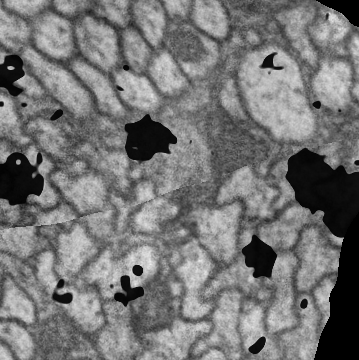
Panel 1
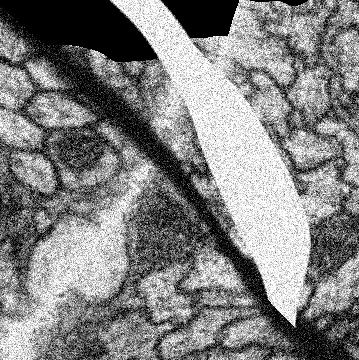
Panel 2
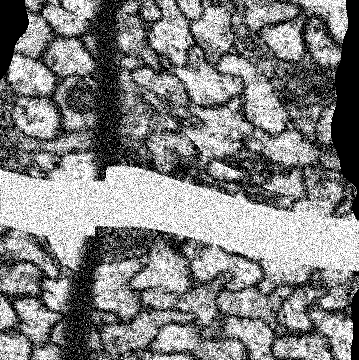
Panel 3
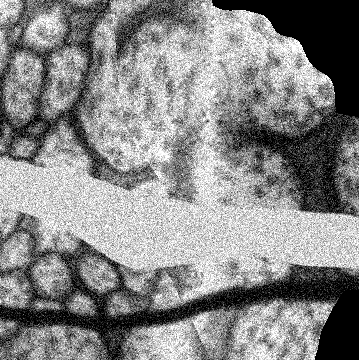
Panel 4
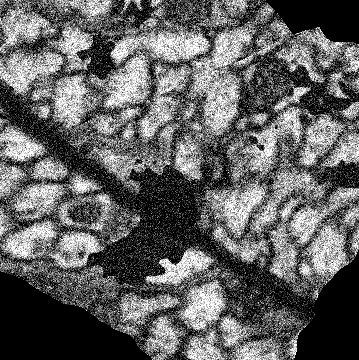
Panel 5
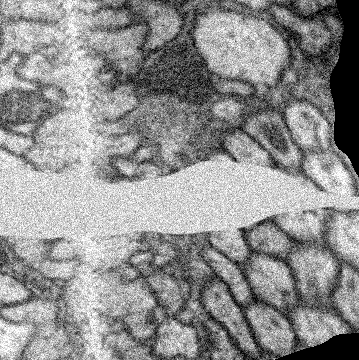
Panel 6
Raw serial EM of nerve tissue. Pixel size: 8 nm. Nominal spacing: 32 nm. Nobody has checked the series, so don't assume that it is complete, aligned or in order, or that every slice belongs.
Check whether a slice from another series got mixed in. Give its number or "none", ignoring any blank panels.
4

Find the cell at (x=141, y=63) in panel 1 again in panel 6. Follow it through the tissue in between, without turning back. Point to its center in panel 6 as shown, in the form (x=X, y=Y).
(x=263, y=237)

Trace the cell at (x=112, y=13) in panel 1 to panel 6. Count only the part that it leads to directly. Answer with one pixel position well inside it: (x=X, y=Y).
(x=314, y=274)

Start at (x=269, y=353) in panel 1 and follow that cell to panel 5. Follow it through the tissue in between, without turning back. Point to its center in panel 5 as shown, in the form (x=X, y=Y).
(x=352, y=147)

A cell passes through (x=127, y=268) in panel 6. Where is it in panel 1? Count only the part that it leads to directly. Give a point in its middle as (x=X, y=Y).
(x=89, y=194)

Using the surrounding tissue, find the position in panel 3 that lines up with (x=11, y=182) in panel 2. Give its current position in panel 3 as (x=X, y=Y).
(x=11, y=130)

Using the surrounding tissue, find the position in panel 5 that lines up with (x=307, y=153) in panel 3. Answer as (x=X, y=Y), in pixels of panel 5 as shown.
(x=243, y=32)

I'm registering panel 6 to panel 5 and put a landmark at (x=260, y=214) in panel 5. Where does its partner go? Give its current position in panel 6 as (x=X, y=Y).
(x=108, y=25)

